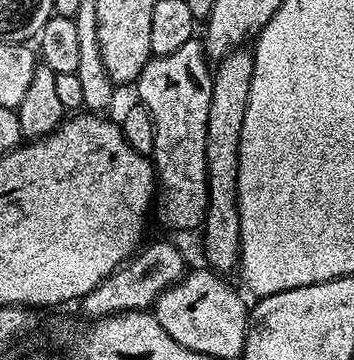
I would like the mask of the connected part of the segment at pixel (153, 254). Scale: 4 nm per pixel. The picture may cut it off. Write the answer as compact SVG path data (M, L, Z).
M156 241L153 245L147 245L125 261L119 269L114 270L101 285L94 287L94 291L82 298L85 318L108 317L111 313L125 313L135 309L147 310L155 306L162 291L166 291L184 276L186 266L178 246L171 245L168 241Z

